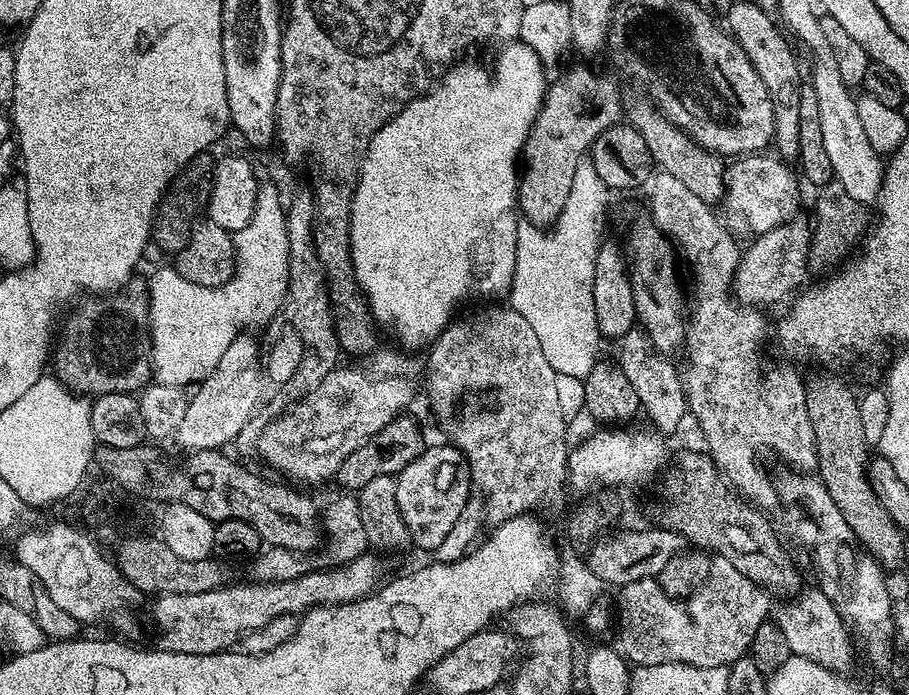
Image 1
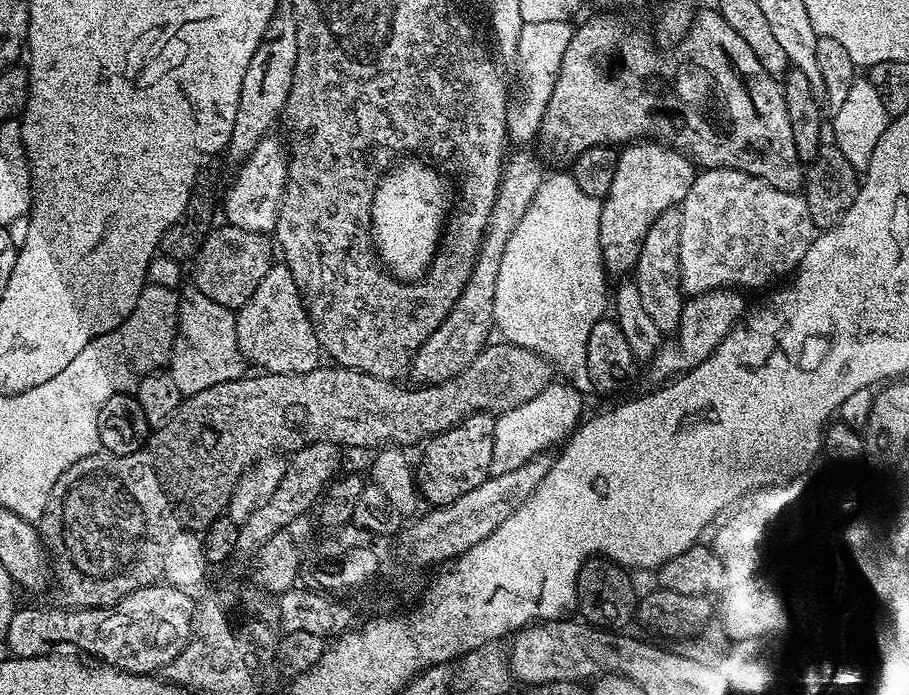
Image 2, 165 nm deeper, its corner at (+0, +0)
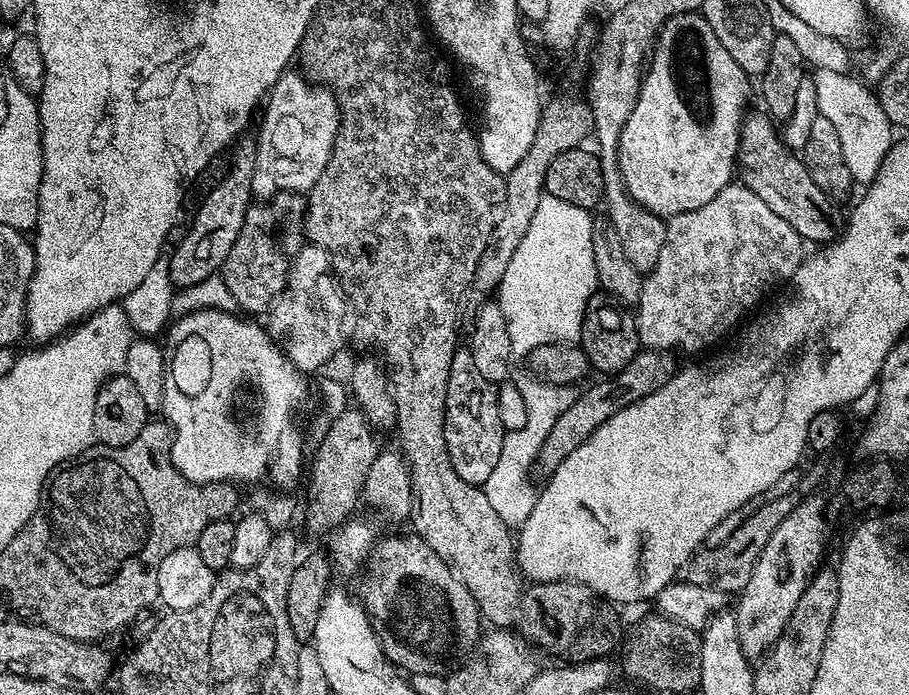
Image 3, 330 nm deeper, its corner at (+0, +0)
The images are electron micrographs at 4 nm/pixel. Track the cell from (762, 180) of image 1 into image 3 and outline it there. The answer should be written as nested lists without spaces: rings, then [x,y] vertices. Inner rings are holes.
[[[733,182],[725,186],[718,194],[714,194],[714,198],[710,198],[710,202],[706,202],[706,206],[697,206],[694,210],[671,217],[667,221],[667,225],[666,242],[662,242],[662,251],[658,253],[658,262],[653,266],[651,272],[644,276],[640,303],[635,305],[634,308],[636,329],[640,335],[641,345],[645,349],[671,353],[673,350],[677,350],[676,348],[681,348],[684,352],[700,352],[703,348],[710,347],[715,340],[722,339],[736,323],[739,325],[757,307],[755,304],[775,284],[780,284],[783,280],[784,283],[791,281],[801,260],[805,259],[806,256],[806,251],[804,252],[805,245],[794,230],[794,226],[790,226],[790,222],[784,221],[783,218],[778,218],[778,214],[774,214],[774,210],[770,210],[770,206],[766,206],[766,202],[762,202],[762,198],[758,198],[758,194],[754,194],[740,182]]]

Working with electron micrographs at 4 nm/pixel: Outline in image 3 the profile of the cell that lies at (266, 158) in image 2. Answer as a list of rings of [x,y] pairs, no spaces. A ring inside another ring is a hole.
[[[286,70],[276,79],[276,84],[266,97],[264,133],[258,136],[256,146],[256,169],[252,179],[252,194],[256,198],[275,196],[281,190],[307,194],[326,170],[332,147],[340,130],[340,106],[336,95],[322,84],[314,84],[299,71]]]

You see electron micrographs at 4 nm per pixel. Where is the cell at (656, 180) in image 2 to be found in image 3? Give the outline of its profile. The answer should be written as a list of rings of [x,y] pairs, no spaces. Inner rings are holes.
[[[699,10],[666,18],[643,73],[638,102],[634,102],[634,110],[630,110],[626,126],[622,126],[618,171],[624,179],[624,191],[646,210],[665,218],[706,206],[714,194],[733,183],[738,168],[741,125],[746,117],[744,107],[751,92],[753,95],[753,81],[746,70],[734,62],[733,56],[720,47],[718,34],[710,30],[710,22],[706,22]],[[672,52],[684,52],[684,56],[676,57]],[[676,76],[688,76],[688,104],[676,85]]]

